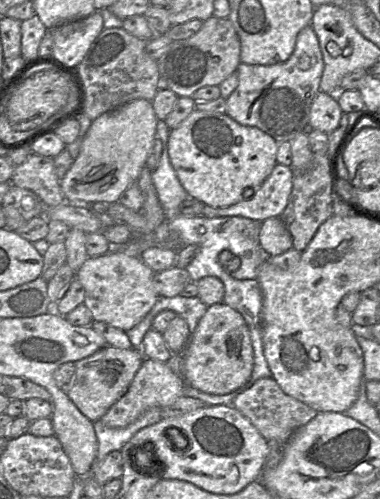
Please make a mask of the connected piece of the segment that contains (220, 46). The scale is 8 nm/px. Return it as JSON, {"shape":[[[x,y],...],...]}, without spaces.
{"shape":[[[211,16],[206,21],[203,22],[202,27],[196,34],[192,35],[187,39],[172,41],[171,44],[167,47],[166,51],[157,60],[158,70],[160,74],[160,89],[161,89],[161,82],[163,82],[163,84],[167,86],[170,90],[175,92],[178,97],[191,97],[194,94],[194,92],[196,92],[198,89],[202,87],[214,85],[219,86],[225,79],[227,79],[232,73],[234,73],[237,70],[237,67],[241,63],[240,52],[241,52],[241,44],[239,36],[230,19]]]}

